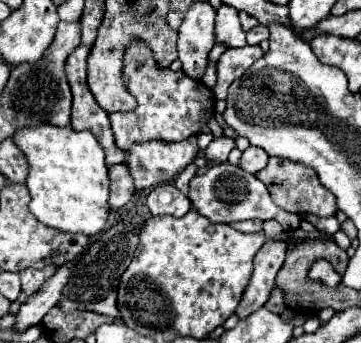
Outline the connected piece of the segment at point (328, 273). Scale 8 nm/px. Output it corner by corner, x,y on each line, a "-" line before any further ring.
317,261
317,263
313,263
313,267
311,267
311,271
309,271
309,277
325,283
327,287
335,287
335,285
341,281
341,275
337,275
327,261

